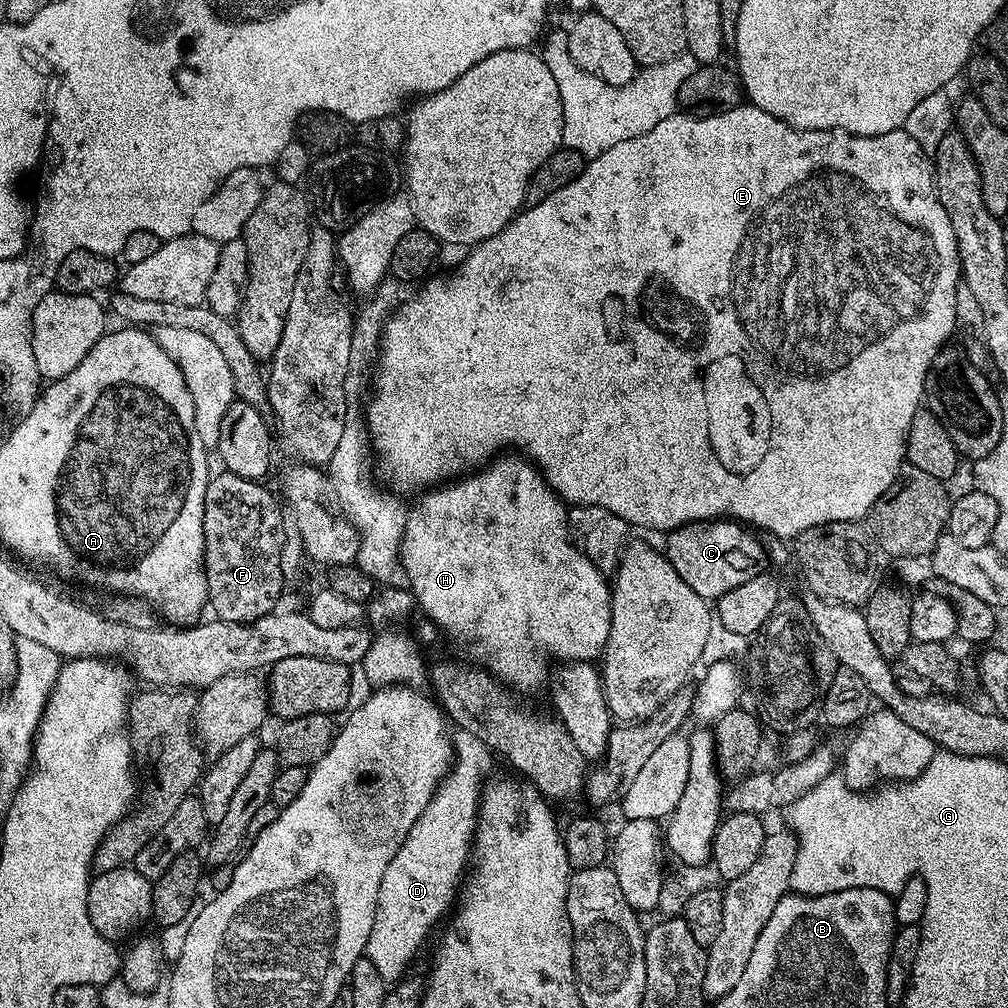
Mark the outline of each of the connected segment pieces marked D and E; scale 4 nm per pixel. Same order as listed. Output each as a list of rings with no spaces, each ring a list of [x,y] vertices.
[[[461,730],[455,733],[454,763],[448,775],[436,787],[436,792],[430,798],[430,806],[422,810],[418,822],[414,822],[398,854],[390,858],[386,874],[382,874],[382,886],[378,886],[378,906],[374,926],[370,930],[366,958],[374,962],[374,968],[386,982],[395,982],[409,971],[408,963],[415,958],[420,943],[439,922],[440,915],[449,911],[448,903],[451,900],[453,903],[461,887],[466,867],[462,861],[451,860],[448,856],[464,852],[467,848],[469,851],[473,843],[478,793],[489,779],[492,759],[493,751],[480,744],[474,735]]]
[[[748,102],[741,103],[739,108],[715,114],[673,114],[648,133],[619,142],[601,156],[589,159],[582,174],[578,174],[574,182],[562,186],[562,190],[554,190],[554,194],[550,194],[542,202],[525,207],[501,232],[486,238],[469,252],[472,253],[457,266],[453,276],[432,280],[425,288],[418,289],[416,297],[405,304],[403,301],[384,323],[380,354],[370,380],[372,397],[368,400],[366,427],[378,468],[380,464],[381,474],[388,479],[387,487],[396,494],[412,492],[415,488],[428,490],[469,470],[479,469],[505,450],[515,449],[540,469],[544,481],[558,493],[565,505],[597,504],[610,510],[610,514],[618,514],[618,518],[622,518],[629,526],[636,527],[637,524],[640,528],[653,528],[661,534],[681,528],[683,524],[694,524],[697,520],[711,522],[717,518],[731,518],[753,529],[761,528],[756,530],[769,536],[795,538],[802,534],[802,530],[810,530],[819,524],[839,520],[863,521],[871,513],[878,498],[882,498],[882,494],[886,494],[886,490],[896,481],[900,467],[906,463],[910,422],[914,414],[921,411],[932,359],[945,347],[946,342],[951,341],[948,339],[953,339],[956,330],[956,291],[962,283],[954,226],[950,226],[950,218],[946,210],[942,210],[942,202],[938,202],[933,161],[926,155],[924,148],[918,146],[914,138],[910,138],[908,132],[897,130],[877,136],[855,136],[830,128],[791,128],[774,114],[766,114],[766,110],[753,108]]]

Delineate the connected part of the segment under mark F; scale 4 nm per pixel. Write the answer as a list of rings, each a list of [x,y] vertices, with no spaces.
[[[220,470],[220,473],[213,475],[209,479],[206,486],[206,502],[204,503],[204,569],[206,570],[206,586],[208,587],[208,602],[207,607],[212,608],[211,615],[217,620],[225,620],[226,622],[238,622],[239,624],[253,624],[258,618],[269,616],[271,612],[277,611],[280,600],[280,595],[284,592],[286,581],[282,574],[282,562],[280,555],[282,554],[282,546],[286,539],[286,531],[284,532],[284,520],[286,524],[286,516],[282,511],[282,504],[279,499],[272,497],[272,492],[268,488],[263,488],[265,485],[258,480],[247,480],[238,474],[227,470]]]

